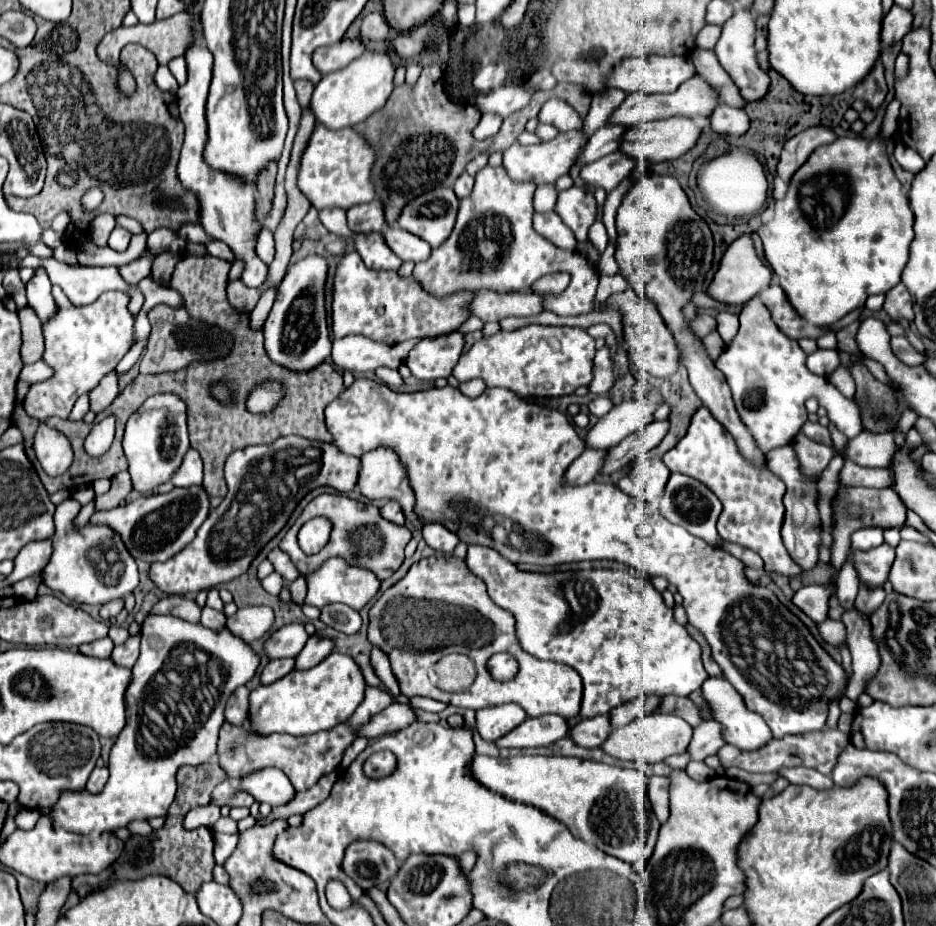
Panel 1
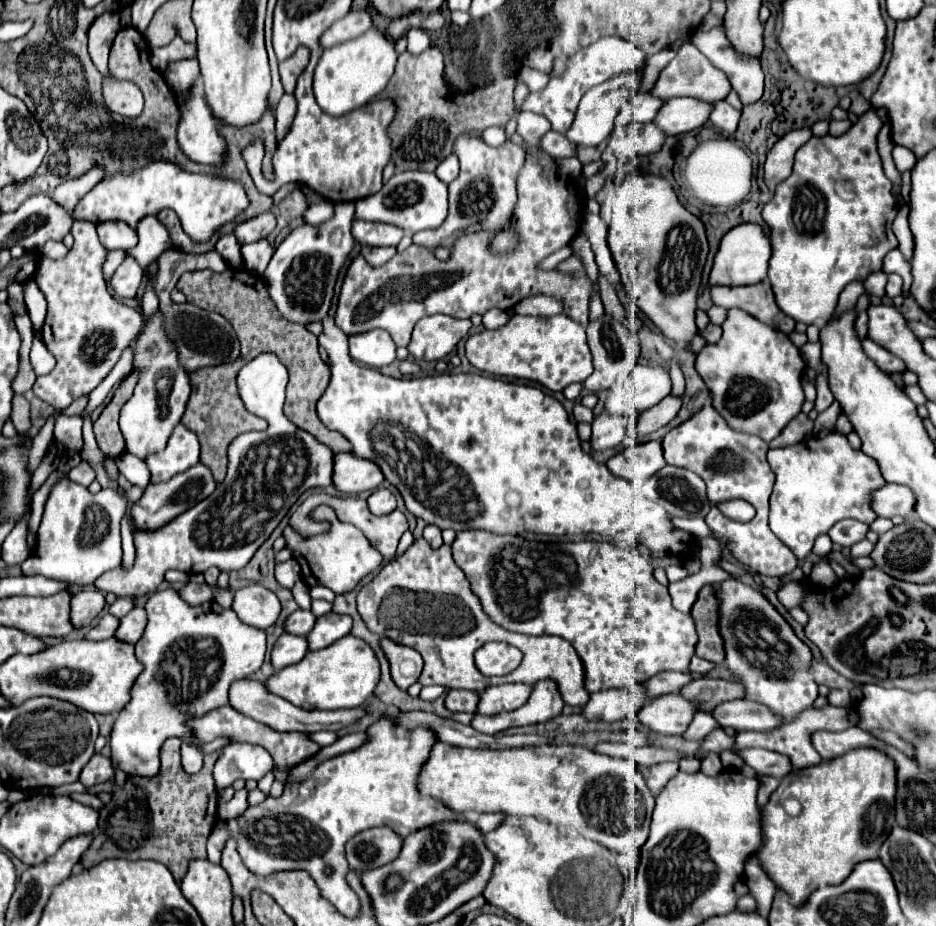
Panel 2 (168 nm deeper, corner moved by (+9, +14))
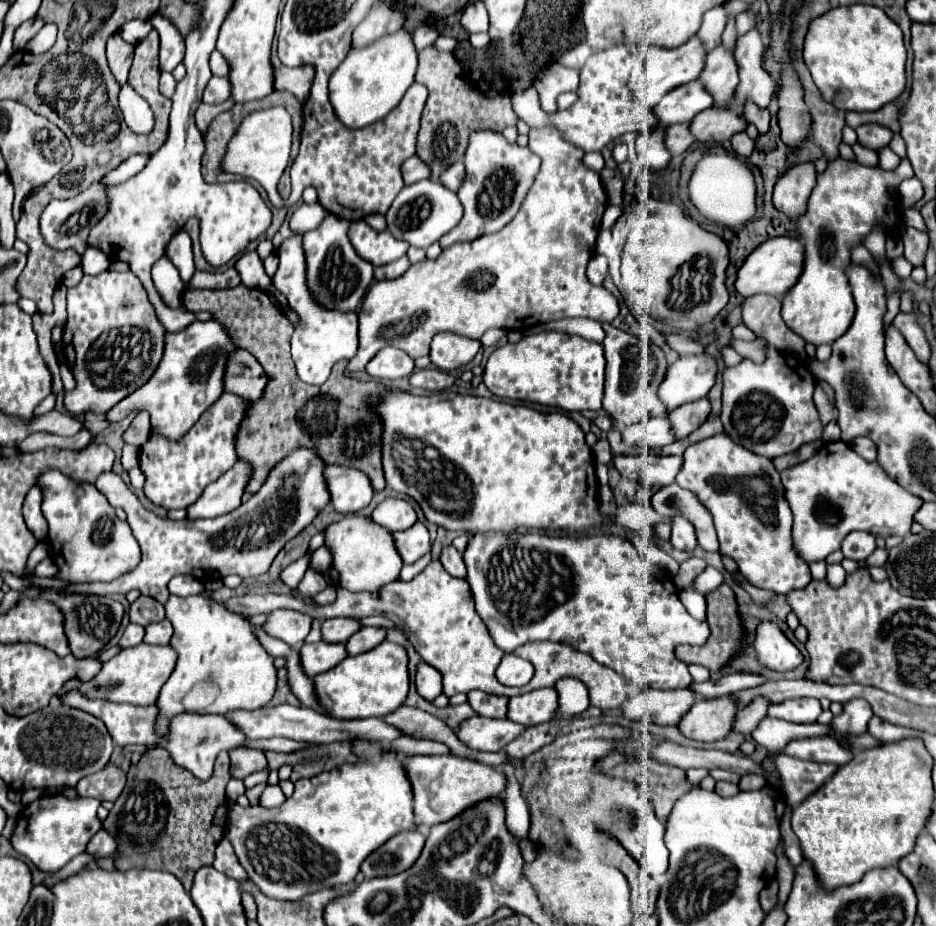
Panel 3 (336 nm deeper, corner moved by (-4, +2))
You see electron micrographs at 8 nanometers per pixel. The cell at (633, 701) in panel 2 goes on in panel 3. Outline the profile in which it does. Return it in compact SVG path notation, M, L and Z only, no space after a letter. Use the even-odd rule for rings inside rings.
M647 688L647 690L639 692L637 696L627 698L621 704L621 712L629 720L641 720L643 716L647 716L657 726L675 726L681 720L681 716L693 706L693 702L695 702L695 694L687 688L685 690L651 690L651 688Z

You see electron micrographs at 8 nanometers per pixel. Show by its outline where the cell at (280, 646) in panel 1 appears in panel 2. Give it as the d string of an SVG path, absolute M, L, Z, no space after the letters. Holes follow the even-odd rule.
M296 610L286 620L286 632L296 636L306 636L316 624L316 616L310 610Z

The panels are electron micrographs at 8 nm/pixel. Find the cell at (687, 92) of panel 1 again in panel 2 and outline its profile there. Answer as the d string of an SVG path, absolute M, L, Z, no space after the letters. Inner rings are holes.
M690 42L678 50L674 60L662 70L656 86L652 88L652 92L664 100L674 98L674 96L692 96L692 98L704 100L708 104L716 104L718 100L724 100L730 90L732 88L730 88L730 82L726 80L726 74L722 70L718 70L716 66L712 66L712 62Z

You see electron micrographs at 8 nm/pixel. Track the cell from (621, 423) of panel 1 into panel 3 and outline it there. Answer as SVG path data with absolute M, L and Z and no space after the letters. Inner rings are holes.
M709 354L679 358L669 366L659 386L659 400L663 400L665 408L675 410L687 402L705 398L715 384L715 372L715 360Z

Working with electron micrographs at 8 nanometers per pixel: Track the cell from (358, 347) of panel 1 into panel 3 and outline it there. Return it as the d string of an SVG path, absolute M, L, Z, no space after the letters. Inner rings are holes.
M387 346L383 350L379 350L367 364L367 374L375 376L375 378L385 378L385 380L397 380L397 378L405 378L413 372L415 364L413 360L399 348Z

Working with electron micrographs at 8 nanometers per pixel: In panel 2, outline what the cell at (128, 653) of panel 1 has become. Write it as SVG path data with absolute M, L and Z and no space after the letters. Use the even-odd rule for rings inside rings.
M136 606L132 612L128 612L128 614L120 620L120 628L118 628L118 632L116 632L116 638L126 640L126 642L130 642L130 644L136 644L136 640L142 638L146 624L148 624L146 610L140 608L140 606Z

